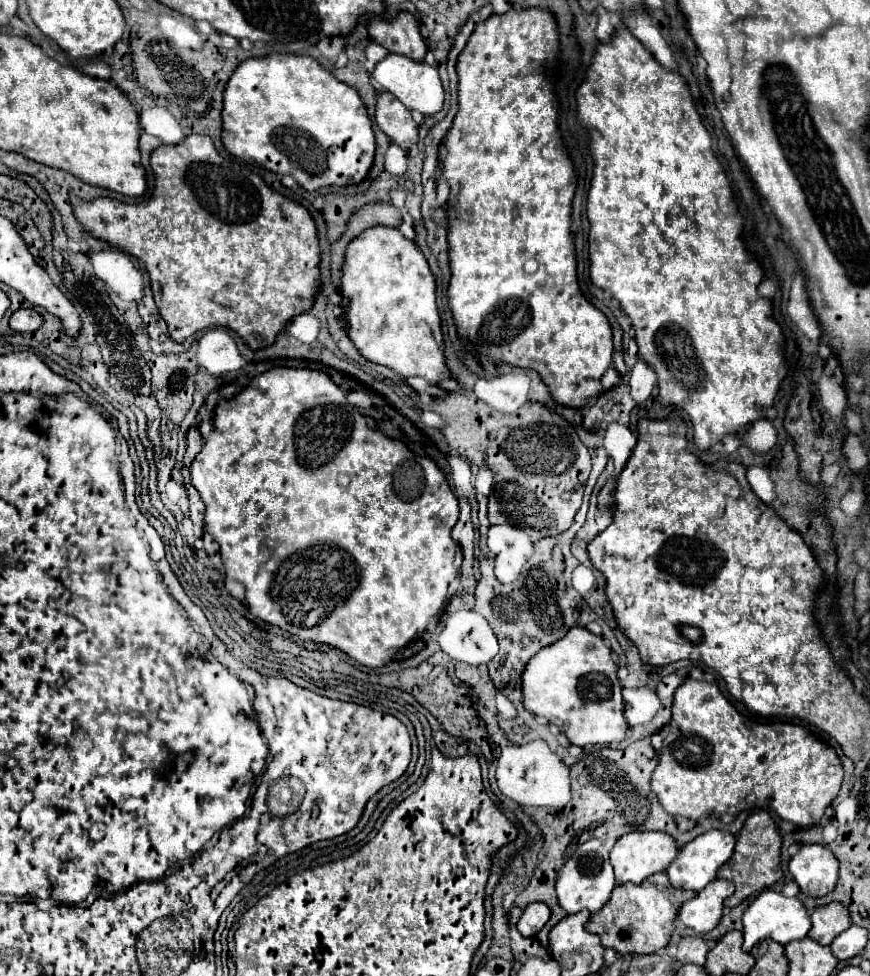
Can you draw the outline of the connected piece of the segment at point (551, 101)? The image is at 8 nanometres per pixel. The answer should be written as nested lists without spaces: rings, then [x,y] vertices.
[[[523,8],[523,10],[509,10],[509,12],[505,12],[505,14],[493,14],[491,18],[487,18],[485,22],[481,22],[481,24],[477,26],[477,30],[471,34],[471,38],[469,38],[465,50],[461,52],[461,58],[459,58],[459,62],[457,62],[457,74],[459,74],[459,110],[457,110],[457,116],[455,116],[455,120],[453,120],[453,126],[451,126],[449,134],[447,134],[445,146],[447,146],[449,154],[447,154],[447,158],[443,160],[442,168],[443,175],[450,186],[450,195],[447,203],[449,205],[449,234],[447,234],[447,240],[449,240],[449,258],[451,258],[451,282],[449,282],[447,298],[449,298],[449,308],[451,308],[453,316],[455,316],[457,328],[459,328],[461,342],[469,346],[469,352],[471,352],[473,356],[477,356],[477,358],[487,356],[487,358],[491,358],[493,362],[509,362],[509,364],[519,366],[519,368],[533,368],[533,366],[537,366],[537,370],[541,372],[543,382],[545,382],[545,384],[549,386],[549,390],[551,390],[551,396],[553,396],[559,404],[569,406],[569,408],[581,408],[581,406],[585,406],[585,404],[589,402],[589,398],[601,394],[601,390],[603,390],[599,380],[601,380],[603,372],[605,372],[605,370],[609,368],[609,364],[611,364],[611,354],[613,354],[613,340],[611,340],[611,338],[613,338],[613,334],[611,334],[611,324],[609,324],[607,316],[605,316],[601,310],[597,310],[597,308],[581,294],[581,288],[579,288],[579,284],[577,284],[577,258],[575,258],[575,244],[573,244],[573,238],[571,238],[571,200],[573,200],[575,188],[577,188],[577,174],[575,174],[575,168],[573,168],[573,160],[571,160],[571,156],[569,156],[569,152],[567,152],[567,148],[565,148],[565,144],[563,144],[563,140],[561,140],[561,134],[559,134],[559,103],[554,88],[554,80],[557,78],[557,65],[558,72],[560,70],[559,65],[561,65],[557,63],[560,51],[559,46],[559,30],[557,30],[555,14],[553,14],[551,10],[547,10],[547,8]]]

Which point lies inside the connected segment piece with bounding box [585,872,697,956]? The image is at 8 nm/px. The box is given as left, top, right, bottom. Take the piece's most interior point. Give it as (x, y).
(639, 919)

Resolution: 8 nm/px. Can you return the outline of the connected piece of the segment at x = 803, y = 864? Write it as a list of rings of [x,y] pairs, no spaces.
[[[803,844],[791,858],[789,870],[801,892],[813,898],[829,894],[839,878],[839,862],[835,854],[821,844]]]

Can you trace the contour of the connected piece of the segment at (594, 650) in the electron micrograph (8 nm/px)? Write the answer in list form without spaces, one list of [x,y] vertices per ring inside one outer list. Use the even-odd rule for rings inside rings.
[[[581,626],[569,630],[569,634],[561,638],[561,642],[547,646],[545,650],[541,650],[541,654],[529,660],[529,666],[523,674],[523,704],[535,716],[545,716],[551,724],[559,726],[575,746],[619,744],[621,740],[625,740],[625,734],[629,730],[623,716],[625,704],[621,698],[621,684],[617,678],[617,666],[611,658],[611,650],[601,636],[595,636]]]

